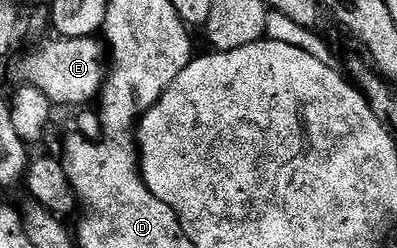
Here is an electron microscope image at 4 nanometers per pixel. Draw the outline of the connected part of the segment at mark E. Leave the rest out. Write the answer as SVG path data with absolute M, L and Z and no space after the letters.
M98 36L93 37L59 37L58 39L54 39L55 41L47 41L44 45L39 45L35 50L31 53L31 58L28 59L27 62L23 65L23 70L19 73L19 81L25 85L32 85L33 87L37 87L41 91L45 91L45 95L51 101L52 106L59 107L59 105L83 105L79 107L87 107L87 105L96 100L99 94L103 92L103 82L105 80L105 45L102 40Z

